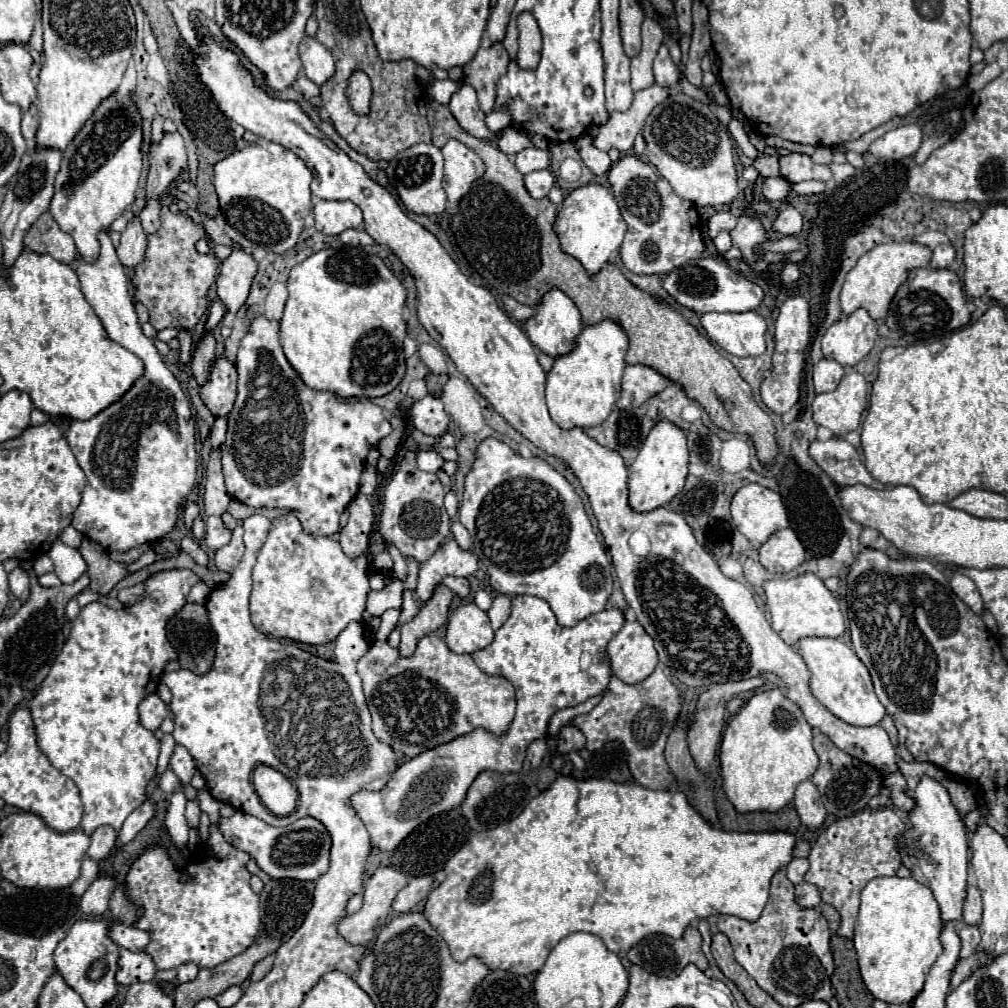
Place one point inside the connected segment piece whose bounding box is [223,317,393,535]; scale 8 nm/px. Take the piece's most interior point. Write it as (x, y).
(290, 447)

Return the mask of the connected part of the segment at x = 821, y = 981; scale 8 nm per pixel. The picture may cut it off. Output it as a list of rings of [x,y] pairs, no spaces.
[[[781,867],[771,879],[769,903],[757,921],[745,921],[733,915],[713,915],[707,919],[711,933],[725,933],[733,945],[737,963],[767,991],[777,1003],[785,1007],[799,1007],[805,1001],[829,1001],[833,955],[829,949],[827,919],[815,911],[805,909],[795,901],[795,885],[787,879]]]

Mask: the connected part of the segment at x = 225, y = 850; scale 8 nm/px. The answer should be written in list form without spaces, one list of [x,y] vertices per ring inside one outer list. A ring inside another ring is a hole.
[[[211,825],[209,849],[205,859],[197,855],[185,869],[193,873],[193,881],[183,883],[177,879],[177,869],[169,855],[161,847],[147,849],[127,873],[127,895],[131,901],[143,907],[141,919],[135,927],[151,933],[149,953],[157,969],[173,969],[183,963],[195,963],[197,967],[215,967],[243,953],[257,937],[261,915],[259,895],[249,887],[251,873],[245,869],[249,855],[233,849],[217,827]]]

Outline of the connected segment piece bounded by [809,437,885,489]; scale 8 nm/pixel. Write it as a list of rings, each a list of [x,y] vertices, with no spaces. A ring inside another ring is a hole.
[[[833,437],[827,441],[813,441],[809,445],[809,455],[815,463],[837,483],[837,485],[857,485],[863,483],[873,489],[883,489],[885,485],[875,481],[865,469],[861,455],[847,441]]]

